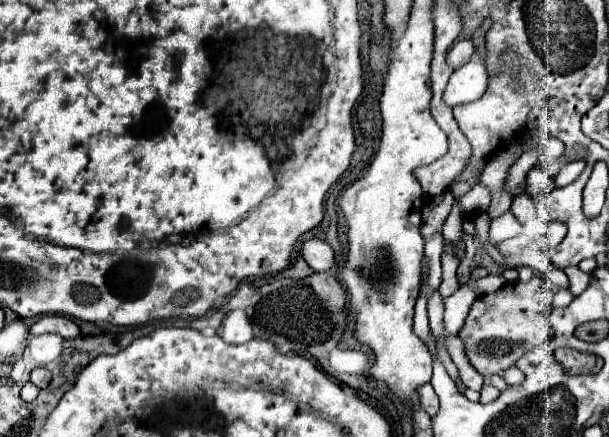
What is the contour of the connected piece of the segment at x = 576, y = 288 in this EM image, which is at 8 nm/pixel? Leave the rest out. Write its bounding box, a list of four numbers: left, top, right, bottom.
[565,267,591,295]

